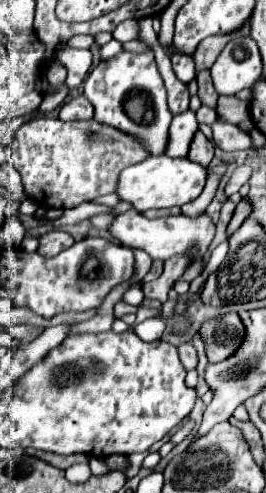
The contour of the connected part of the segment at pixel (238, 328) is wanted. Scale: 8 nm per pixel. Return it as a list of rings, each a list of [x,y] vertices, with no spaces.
[[[236,313],[202,323],[200,337],[206,345],[206,355],[210,363],[220,363],[236,353],[240,341],[244,341],[244,323]]]

